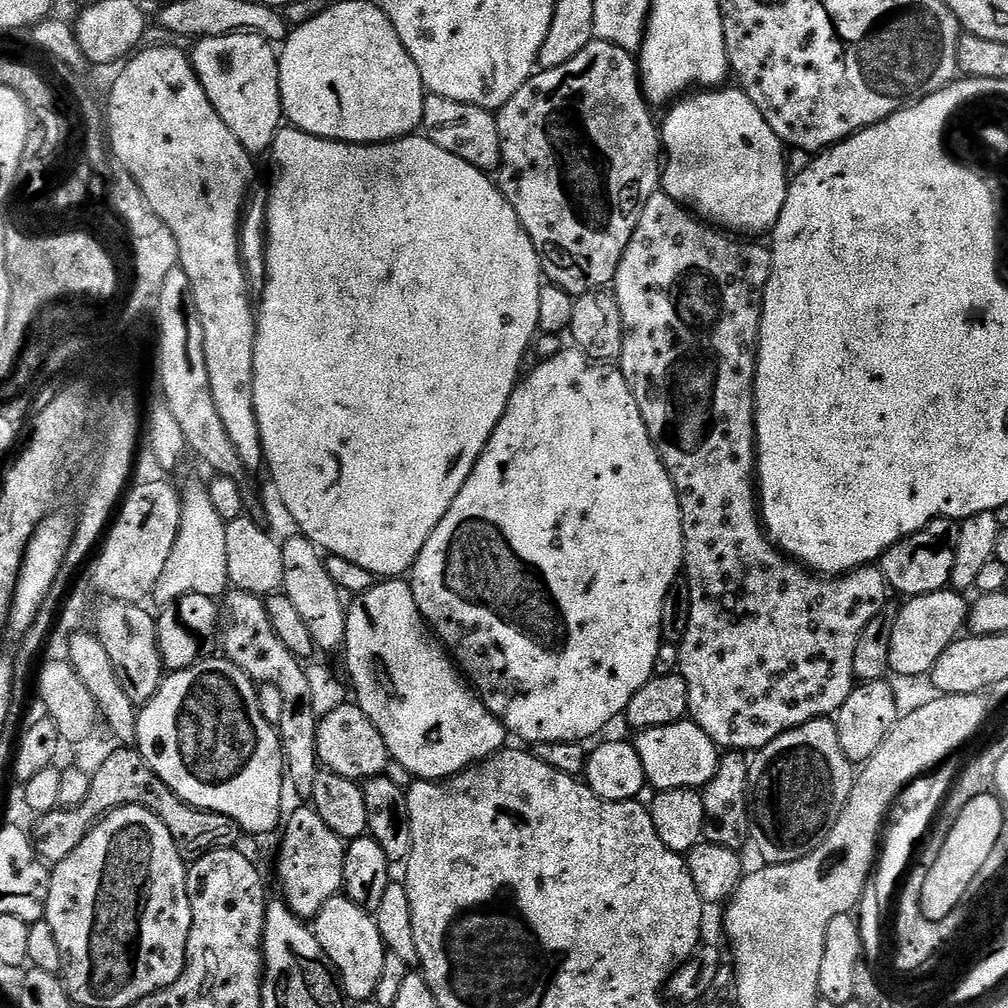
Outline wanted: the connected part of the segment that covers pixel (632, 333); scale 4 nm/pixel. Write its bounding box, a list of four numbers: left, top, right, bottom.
[614,190,890,750]

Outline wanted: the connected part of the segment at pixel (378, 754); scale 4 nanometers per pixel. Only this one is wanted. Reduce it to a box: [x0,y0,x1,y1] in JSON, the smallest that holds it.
[317,702,390,782]

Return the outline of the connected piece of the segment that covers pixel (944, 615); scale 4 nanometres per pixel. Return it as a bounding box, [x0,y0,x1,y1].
[889,590,969,677]

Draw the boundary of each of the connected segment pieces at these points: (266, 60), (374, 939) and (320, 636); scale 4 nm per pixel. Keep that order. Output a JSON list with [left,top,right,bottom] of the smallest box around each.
[[190,32,284,156],[314,894,386,1002],[281,534,346,651]]

